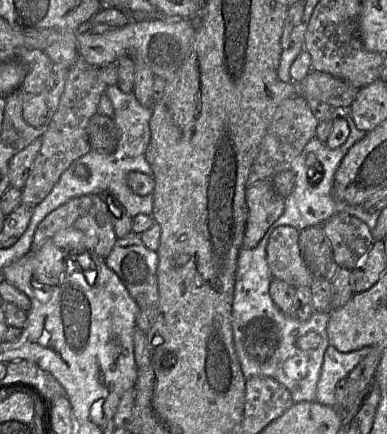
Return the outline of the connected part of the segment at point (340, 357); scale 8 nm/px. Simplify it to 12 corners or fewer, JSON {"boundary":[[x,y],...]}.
{"boundary":[[370,350],[323,356],[315,401],[335,407],[337,382],[346,379]]}

